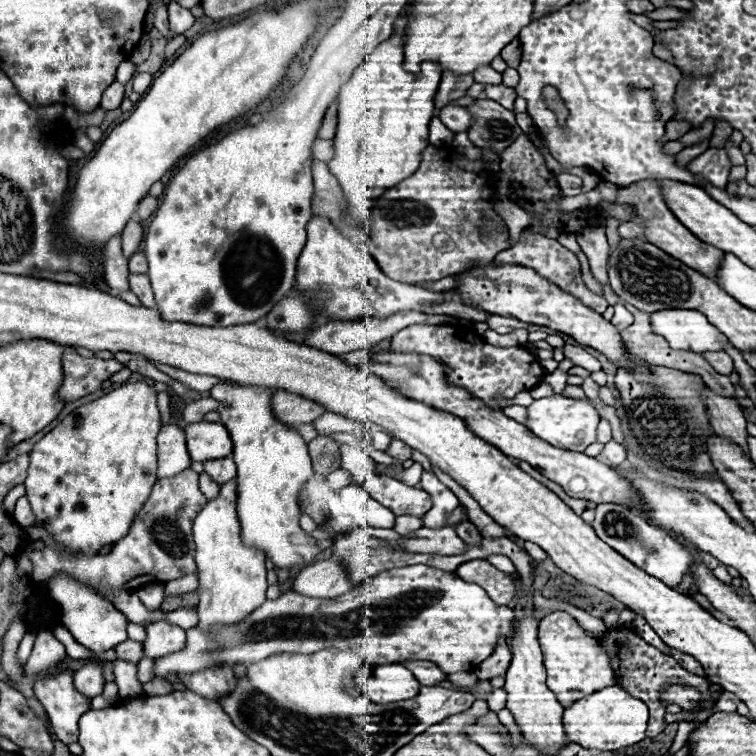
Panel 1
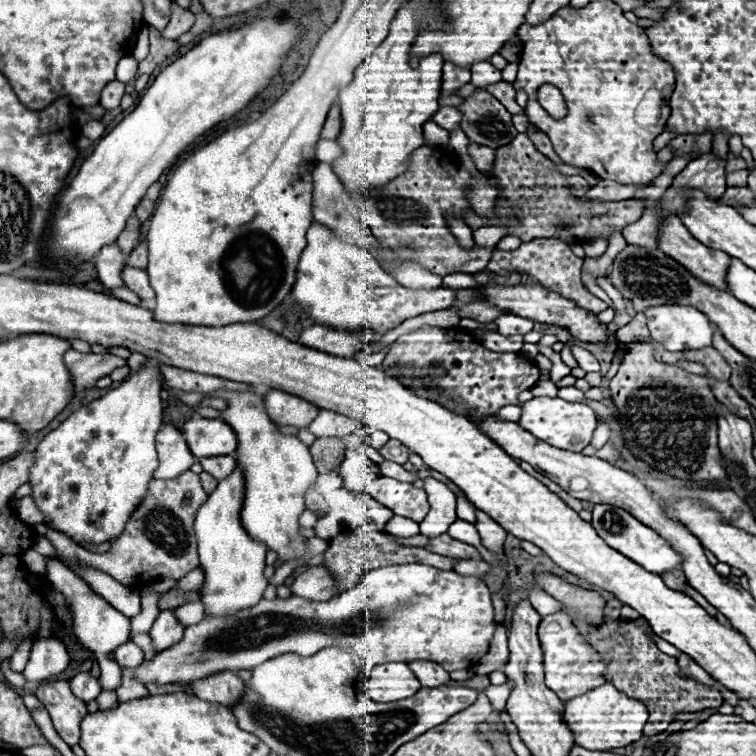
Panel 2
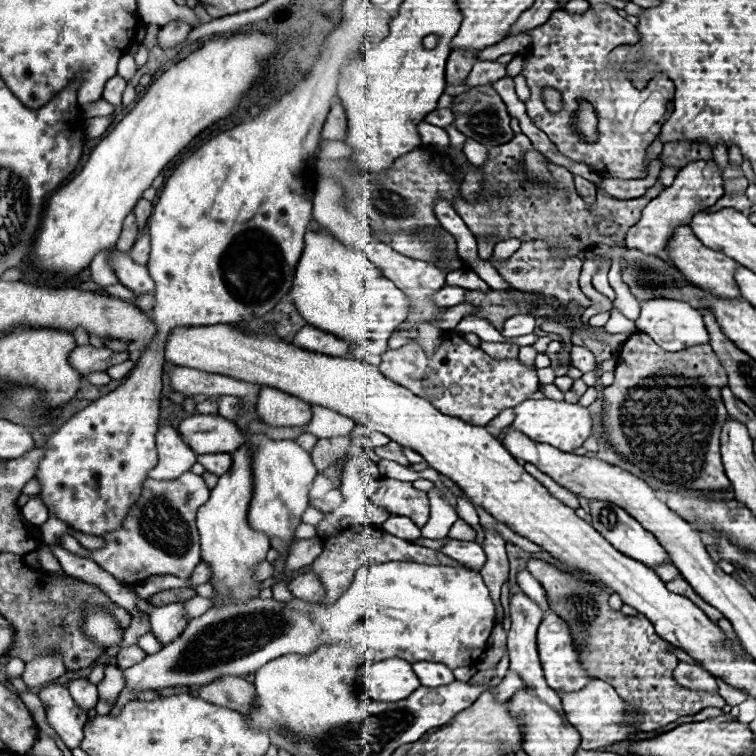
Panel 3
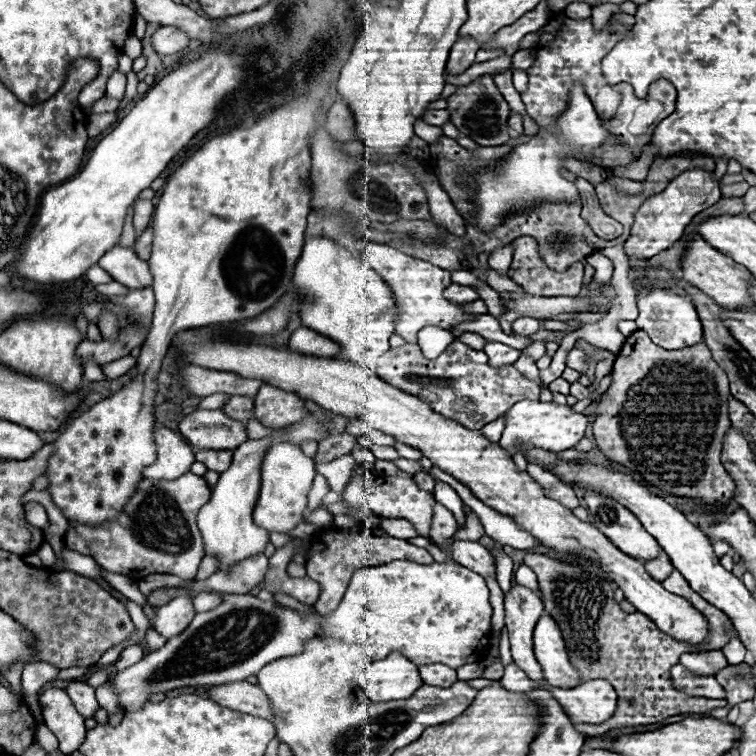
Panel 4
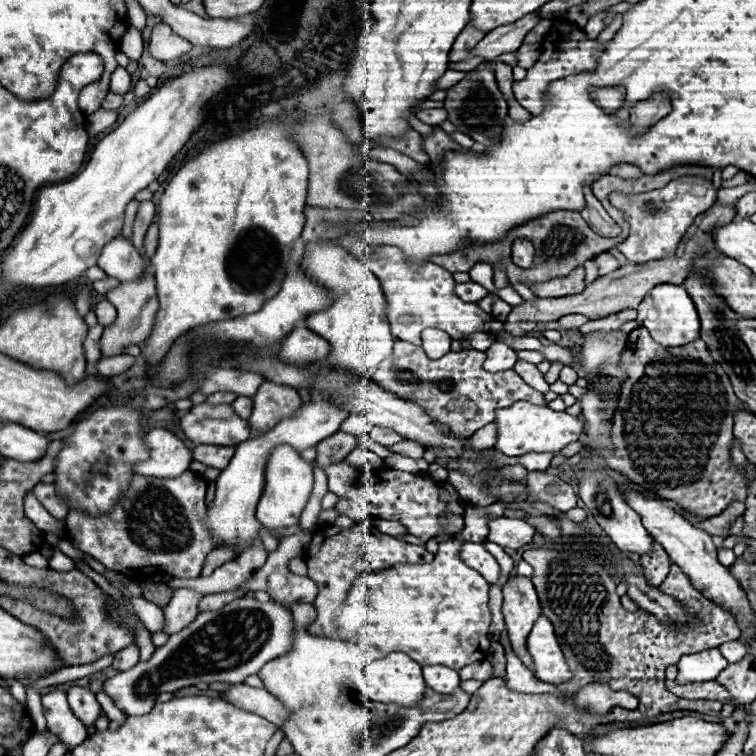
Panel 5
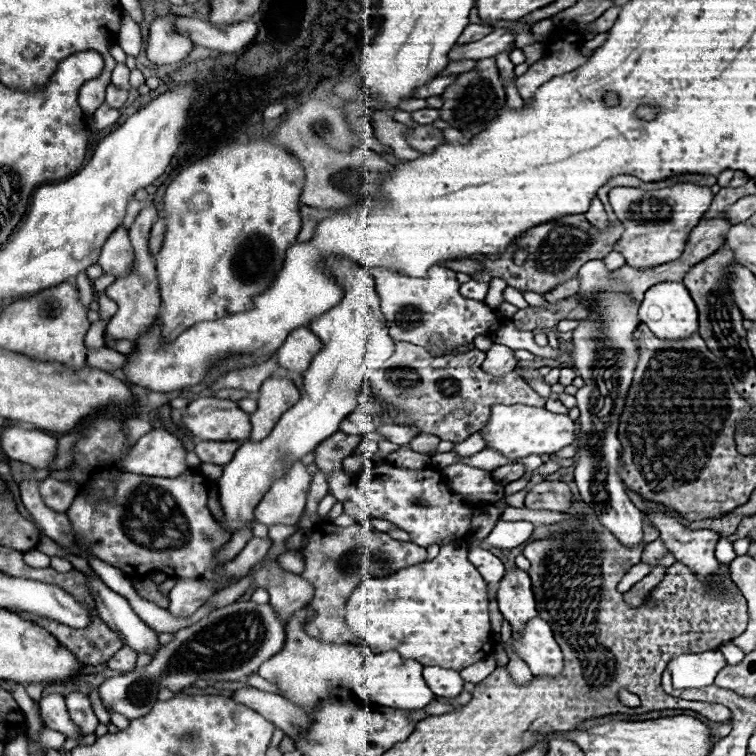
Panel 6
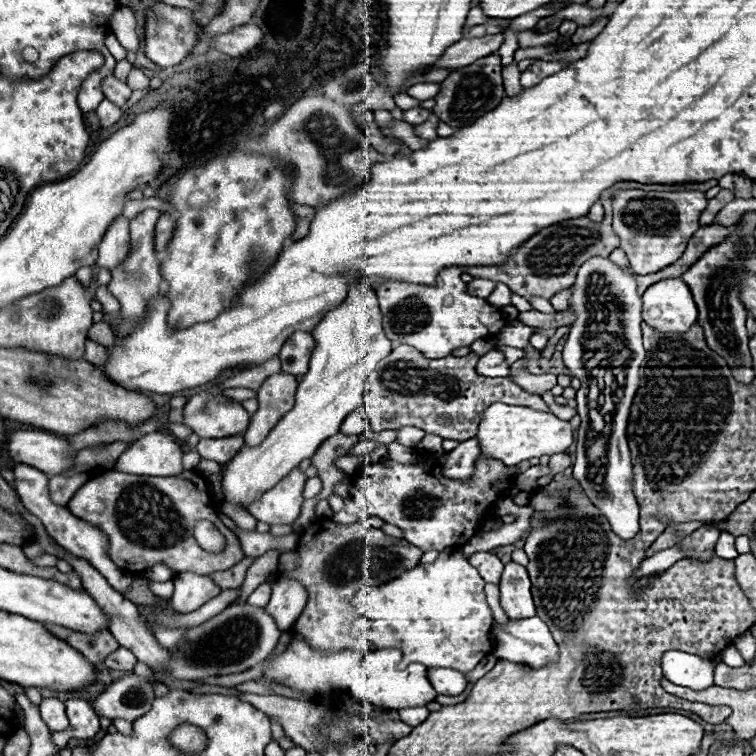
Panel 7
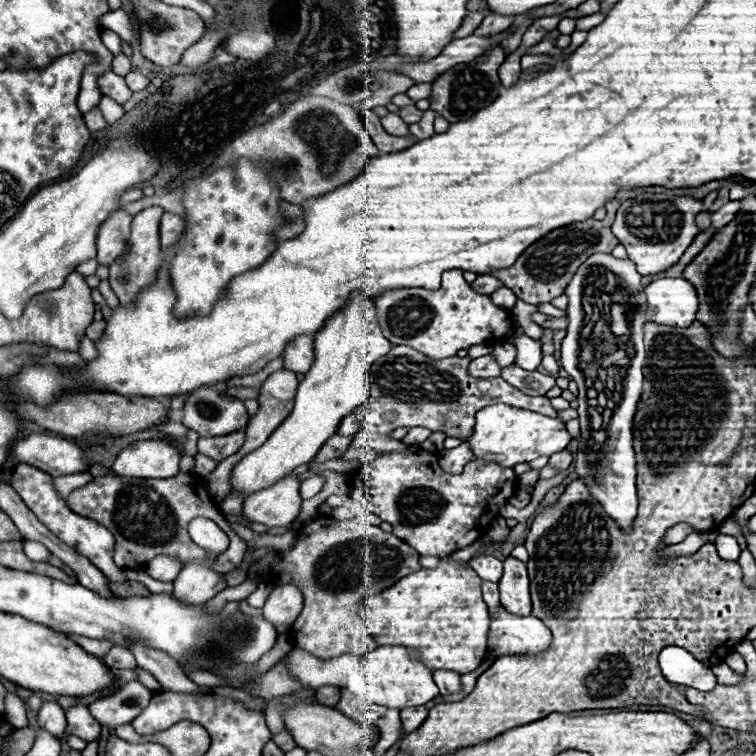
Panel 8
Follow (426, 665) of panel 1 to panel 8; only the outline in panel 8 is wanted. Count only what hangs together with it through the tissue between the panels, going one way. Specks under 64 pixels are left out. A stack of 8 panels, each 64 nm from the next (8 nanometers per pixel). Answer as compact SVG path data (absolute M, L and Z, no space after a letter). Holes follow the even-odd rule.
M440 668L440 670L434 670L432 676L434 676L434 682L436 682L436 686L438 686L438 690L440 690L442 696L456 694L462 688L462 680L460 680L460 674L458 672Z

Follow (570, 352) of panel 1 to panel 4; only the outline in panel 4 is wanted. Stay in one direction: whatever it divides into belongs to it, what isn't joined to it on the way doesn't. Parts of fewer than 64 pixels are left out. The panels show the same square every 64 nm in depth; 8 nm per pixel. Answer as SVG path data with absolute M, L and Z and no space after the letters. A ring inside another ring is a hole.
M572 348L572 350L568 352L568 356L566 356L566 364L568 364L570 368L578 370L578 372L588 372L588 364L590 364L590 360L588 360L588 354L586 354L584 350L580 350L580 348Z

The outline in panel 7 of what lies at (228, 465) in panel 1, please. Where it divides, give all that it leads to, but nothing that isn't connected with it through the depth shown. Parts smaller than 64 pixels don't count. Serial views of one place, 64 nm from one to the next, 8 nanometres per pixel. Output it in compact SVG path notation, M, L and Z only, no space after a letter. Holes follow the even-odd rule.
M230 436L230 438L200 438L196 444L196 452L206 458L214 460L218 464L226 464L234 458L234 454L244 446L242 436Z

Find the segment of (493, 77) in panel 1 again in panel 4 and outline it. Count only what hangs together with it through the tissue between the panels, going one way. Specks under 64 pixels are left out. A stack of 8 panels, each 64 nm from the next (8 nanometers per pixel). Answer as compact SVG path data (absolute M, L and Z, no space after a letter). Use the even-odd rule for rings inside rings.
M500 56L488 62L478 62L474 66L470 66L464 74L460 76L446 76L448 84L458 84L458 86L468 86L468 82L472 82L472 78L478 78L480 74L502 74L510 68L510 56Z

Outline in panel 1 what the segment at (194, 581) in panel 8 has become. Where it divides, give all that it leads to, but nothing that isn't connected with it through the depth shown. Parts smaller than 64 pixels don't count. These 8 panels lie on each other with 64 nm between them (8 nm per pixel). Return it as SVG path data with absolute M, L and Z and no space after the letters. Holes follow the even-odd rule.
M152 622L146 626L144 640L144 656L150 660L164 658L164 654L172 654L172 650L180 650L184 646L186 632L178 626L170 626L168 622Z

